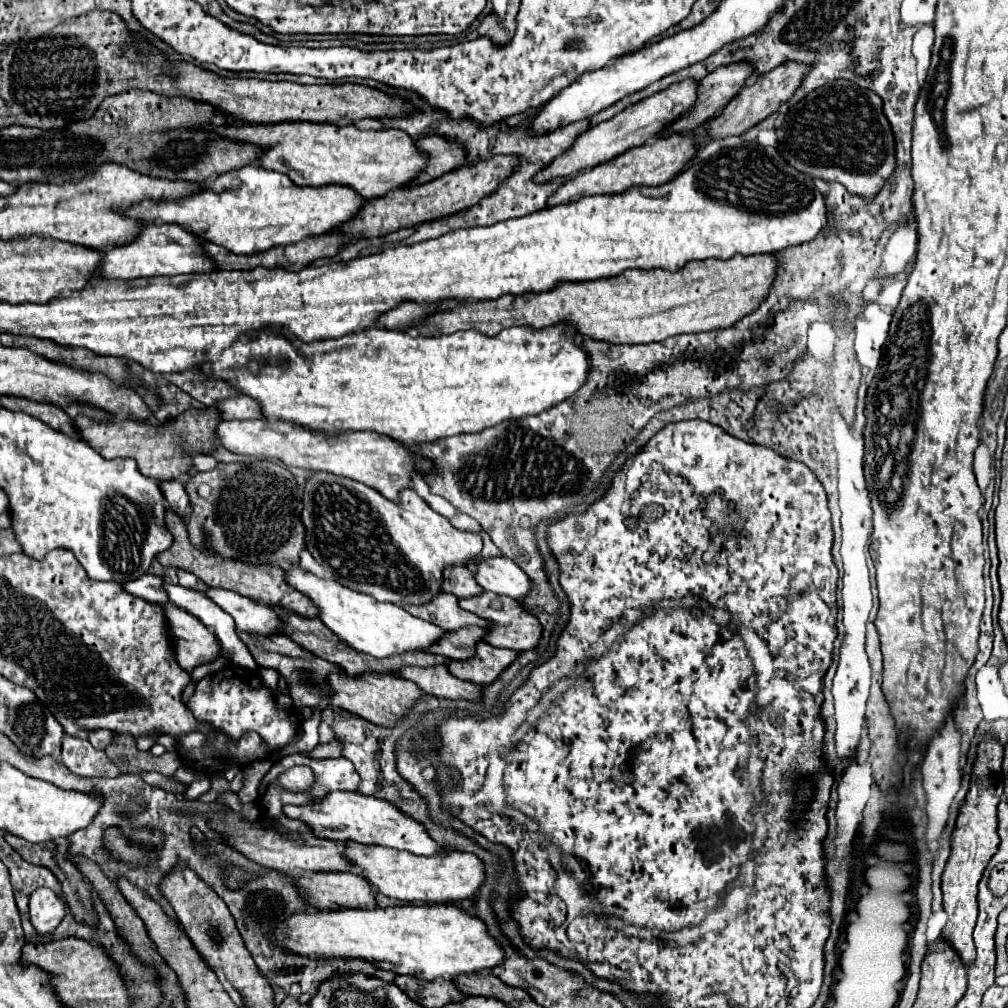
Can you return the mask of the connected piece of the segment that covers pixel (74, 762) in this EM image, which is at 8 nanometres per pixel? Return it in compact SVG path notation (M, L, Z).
M64 737L62 763L80 777L116 777L120 769L106 757L104 751L96 751L86 737Z

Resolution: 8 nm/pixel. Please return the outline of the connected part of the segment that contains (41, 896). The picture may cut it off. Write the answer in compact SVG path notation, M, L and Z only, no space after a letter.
M38 889L30 895L30 923L40 935L50 935L64 919L64 903L50 889Z

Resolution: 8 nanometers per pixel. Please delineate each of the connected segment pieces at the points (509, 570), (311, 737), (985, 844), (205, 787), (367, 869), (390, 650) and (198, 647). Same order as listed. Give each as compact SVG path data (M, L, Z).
M506 557L478 559L476 579L486 591L506 595L516 601L528 597L530 591L534 591L532 579L528 579L528 575Z
M314 709L312 719L302 723L304 735L294 743L294 751L312 751L318 745L318 723L320 723L320 711Z
M984 739L984 743L978 747L978 759L974 763L970 791L966 795L964 805L960 807L956 831L952 833L952 853L946 863L946 869L942 873L942 893L944 893L942 905L948 915L948 923L942 929L940 937L960 955L960 959L966 963L966 967L970 967L972 961L976 959L972 929L976 925L976 915L978 915L978 903L976 903L978 881L1000 843L1000 837L996 833L996 827L998 827L996 807L1004 793L1002 769L1000 769L1002 753L1004 753L1004 749L994 739Z
M209 778L199 779L191 783L185 792L185 800L192 801L197 799L200 795L204 794L211 788L211 782Z
M354 845L346 849L346 857L360 867L366 879L386 897L400 901L428 901L428 903L446 903L472 899L478 889L484 885L484 863L472 853L446 853L436 857L410 855L406 851L390 851L386 847L374 845Z
M298 565L286 569L286 581L306 597L310 597L318 609L322 623L334 631L344 643L348 643L352 649L368 653L372 657L390 657L390 655L402 655L408 651L428 651L430 645L434 645L442 635L448 631L428 623L424 619L418 619L410 615L404 607L394 603L378 603L374 597L352 591L338 581L322 579L310 571L302 571Z
M170 603L162 605L166 611L166 619L170 625L170 635L176 643L176 661L188 673L204 663L214 661L222 653L222 645L218 643L216 635L206 631L206 625L198 623L194 615L174 607Z

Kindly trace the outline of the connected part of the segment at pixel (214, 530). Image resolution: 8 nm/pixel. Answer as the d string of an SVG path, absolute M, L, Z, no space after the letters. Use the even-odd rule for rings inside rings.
M254 461L250 465L242 465L242 463L218 463L212 471L206 471L206 473L192 473L188 483L186 483L186 493L190 497L190 503L192 503L192 515L188 519L188 531L190 531L190 541L196 545L196 547L202 547L202 535L210 535L210 547L214 547L214 551L218 551L218 555L226 555L226 559L246 559L246 563L266 563L266 565L282 565L282 567L288 567L290 563L298 563L300 561L300 551L306 547L304 545L304 523L300 519L300 513L302 513L302 489L298 487L294 475L278 465L278 463L272 463L272 461Z

